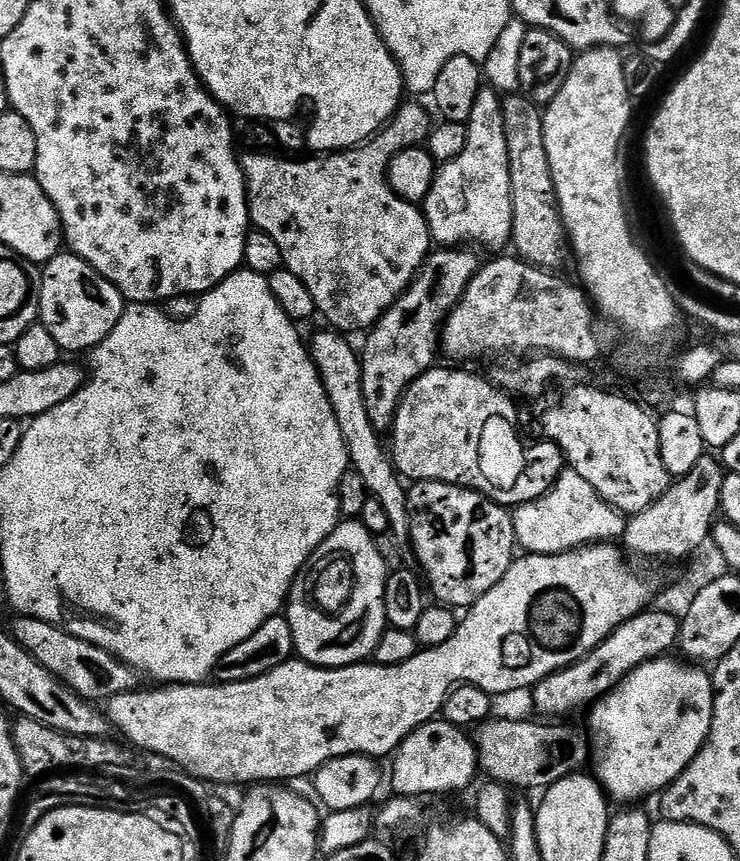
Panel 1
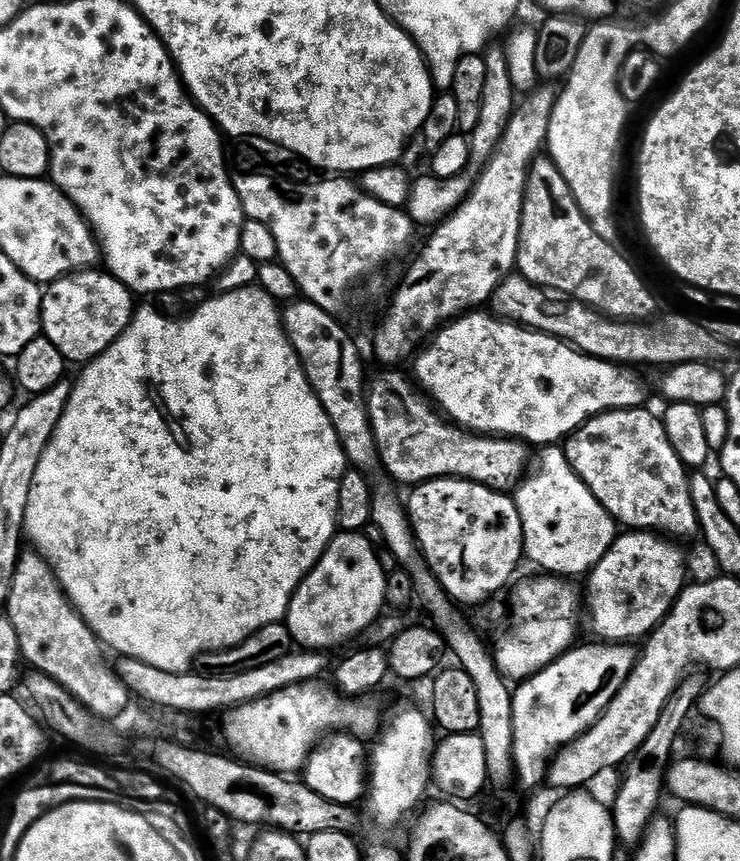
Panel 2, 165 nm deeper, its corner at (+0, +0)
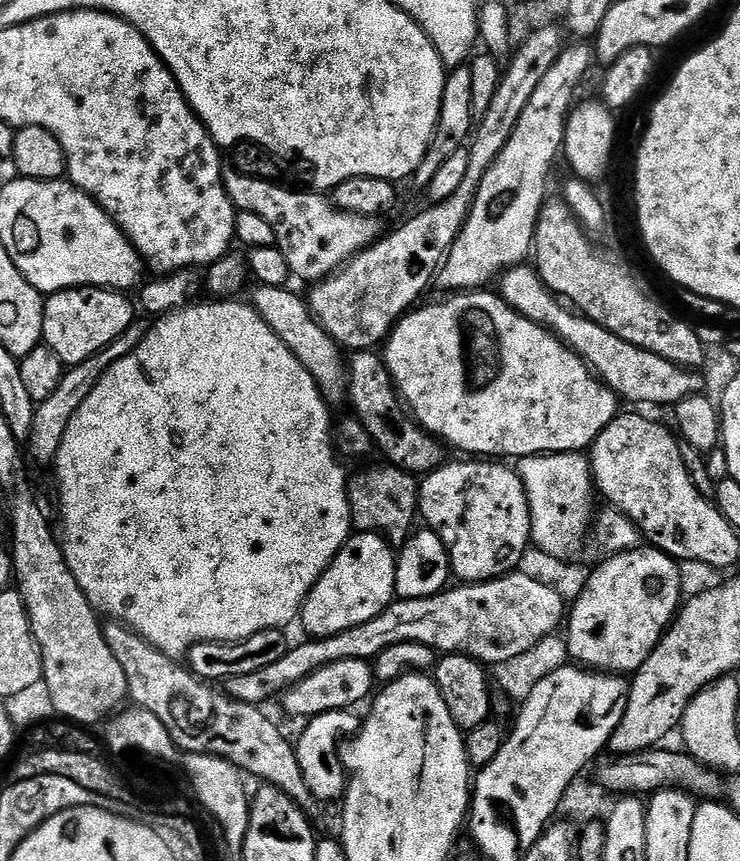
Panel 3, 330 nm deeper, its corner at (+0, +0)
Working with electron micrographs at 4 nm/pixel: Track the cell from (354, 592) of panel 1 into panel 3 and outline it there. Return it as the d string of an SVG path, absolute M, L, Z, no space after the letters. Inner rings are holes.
M356 532L349 536L304 599L298 620L304 623L307 635L312 638L336 636L342 630L362 626L362 622L370 622L370 618L382 614L396 596L396 562L397 553L383 535Z

